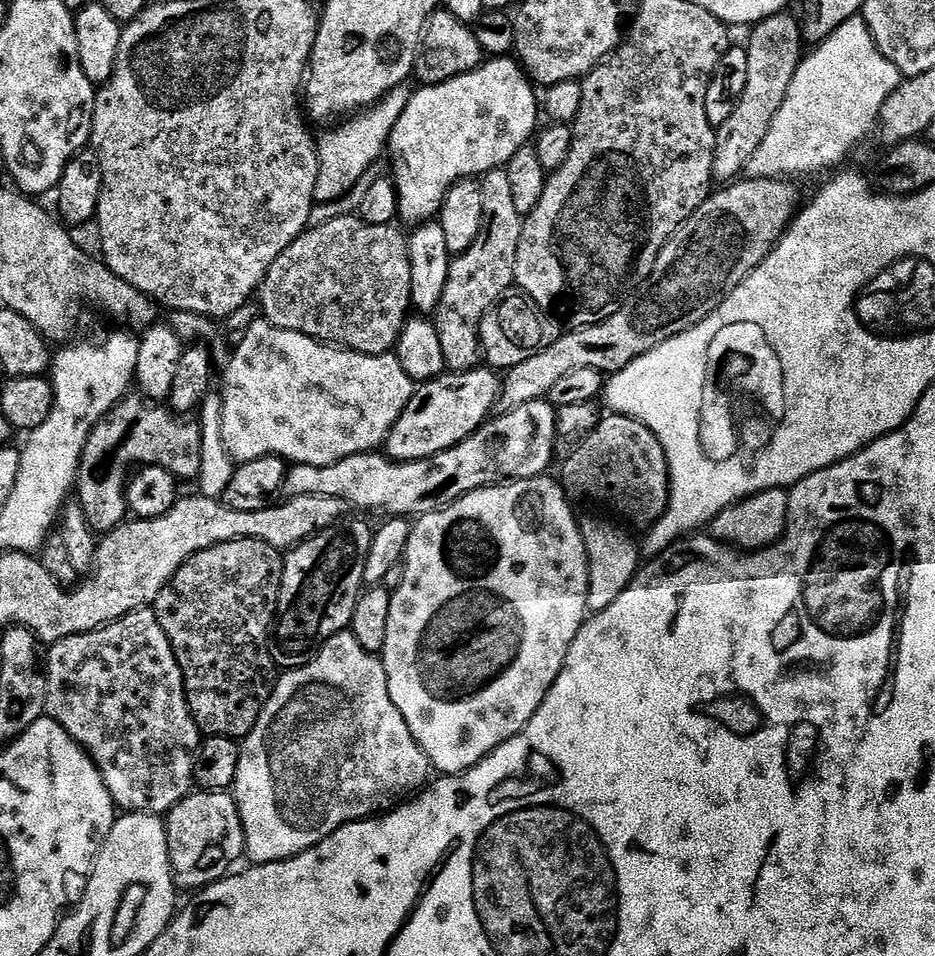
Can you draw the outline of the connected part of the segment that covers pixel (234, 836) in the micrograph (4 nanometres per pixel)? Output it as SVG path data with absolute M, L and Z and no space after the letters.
M231 791L189 792L178 806L171 808L164 820L166 842L170 854L172 880L177 889L199 890L216 880L223 880L237 867L236 863L246 856L242 818Z

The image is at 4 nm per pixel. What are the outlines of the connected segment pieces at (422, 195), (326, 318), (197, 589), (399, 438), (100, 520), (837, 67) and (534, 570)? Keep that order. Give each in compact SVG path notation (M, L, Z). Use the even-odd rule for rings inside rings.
M511 55L485 59L474 71L441 84L417 87L406 110L402 110L402 118L398 118L386 149L387 155L392 155L390 178L398 190L399 219L405 220L408 226L431 221L439 217L446 194L459 180L480 178L486 172L507 166L510 158L526 147L537 131L538 92L536 96L535 90L528 73Z
M359 215L343 216L334 218L334 222L326 222L317 228L309 227L300 235L295 242L288 247L270 266L263 284L258 293L259 307L262 309L263 319L269 320L274 326L282 330L294 330L298 334L306 334L310 338L333 346L348 348L352 352L361 352L367 356L383 356L395 349L398 338L404 329L404 323L410 319L412 308L412 295L410 294L410 254L408 253L408 236L400 233L396 226L374 226L361 220Z
M235 540L194 554L174 574L162 594L158 594L154 611L184 675L188 710L201 733L240 740L254 730L278 679L270 633L276 619L283 573L281 549L261 540Z
M487 366L471 368L468 372L448 372L437 380L423 381L422 386L413 391L398 422L394 422L388 439L382 445L383 451L388 459L405 464L411 460L425 460L458 446L493 415L501 387L501 377Z
M136 394L129 395L119 404L114 405L96 423L90 438L86 438L74 489L75 499L82 506L82 514L86 514L86 522L90 524L93 532L107 534L125 523L129 515L126 489L130 470L137 466L162 466L162 470L170 470L181 481L195 481L202 470L202 434L199 423L195 419L177 415L167 407L153 406Z
M867 24L838 26L801 59L782 110L762 146L748 159L747 175L754 180L797 178L838 167L871 132L873 135L882 106L901 79L897 68L878 50Z
M545 474L535 476L532 480L514 480L502 484L494 484L490 488L480 488L477 492L466 494L460 500L455 500L452 504L440 508L436 512L427 512L419 517L412 524L412 533L410 534L410 542L408 549L404 552L402 561L402 573L404 577L400 580L400 585L394 588L392 592L392 601L390 602L390 622L386 622L386 646L382 653L384 661L384 669L386 670L386 678L388 679L388 689L390 690L390 698L394 702L394 706L398 706L398 714L402 714L402 718L406 718L406 726L410 726L410 734L414 734L414 738L419 742L420 749L428 755L428 763L433 769L437 768L437 773L446 776L456 776L460 772L470 770L478 762L482 762L489 754L498 746L502 746L510 738L514 738L519 732L527 726L530 718L534 718L534 714L538 710L538 706L542 706L542 702L546 698L546 694L550 690L550 686L554 686L554 682L558 678L558 674L562 670L562 666L566 662L566 654L570 650L570 646L574 642L574 638L578 638L578 630L584 624L588 611L588 556L586 554L586 546L584 539L580 533L581 521L576 520L576 516L572 513L574 508L573 501L568 499L568 493L564 491L559 483L556 484L551 480L551 475Z

